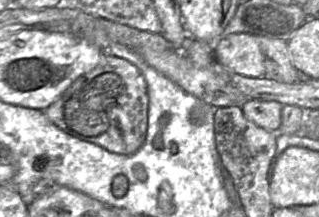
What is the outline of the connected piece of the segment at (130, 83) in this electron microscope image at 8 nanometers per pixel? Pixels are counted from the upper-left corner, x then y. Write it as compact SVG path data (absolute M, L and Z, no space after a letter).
M103 52L99 64L72 85L43 112L59 129L109 152L132 155L145 142L149 98L142 72L125 59Z

